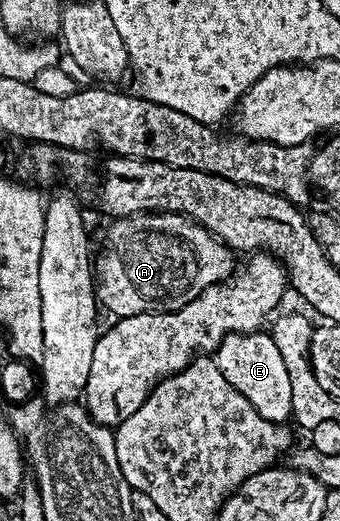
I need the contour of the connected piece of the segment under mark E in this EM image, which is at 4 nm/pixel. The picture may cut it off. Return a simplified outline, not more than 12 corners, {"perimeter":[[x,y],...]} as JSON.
{"perimeter":[[266,331],[230,333],[220,375],[264,419],[291,420],[293,379]]}

